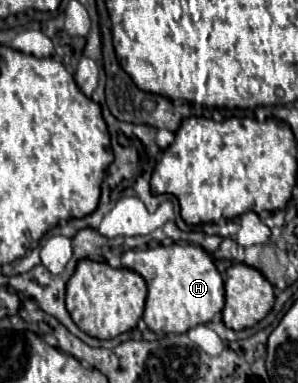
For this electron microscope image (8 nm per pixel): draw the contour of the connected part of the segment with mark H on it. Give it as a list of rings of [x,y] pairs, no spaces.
[[[169,245],[145,251],[127,251],[121,257],[121,267],[139,273],[149,289],[143,321],[155,333],[187,333],[195,325],[209,323],[223,309],[225,291],[223,277],[209,253],[199,245]]]

